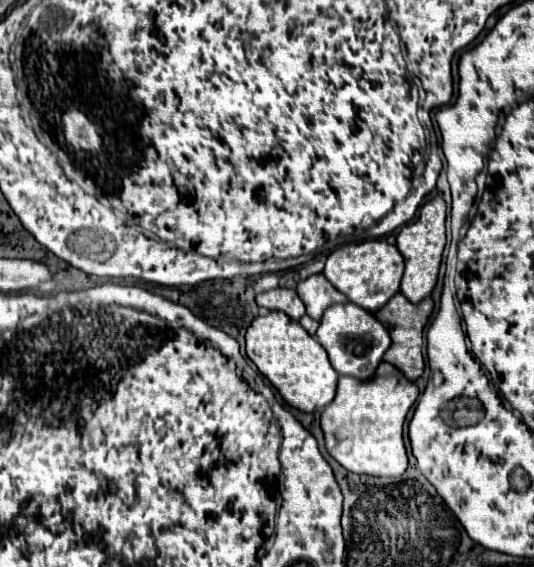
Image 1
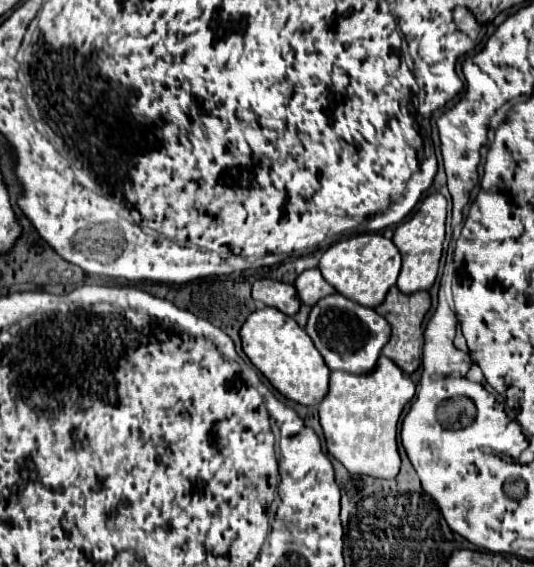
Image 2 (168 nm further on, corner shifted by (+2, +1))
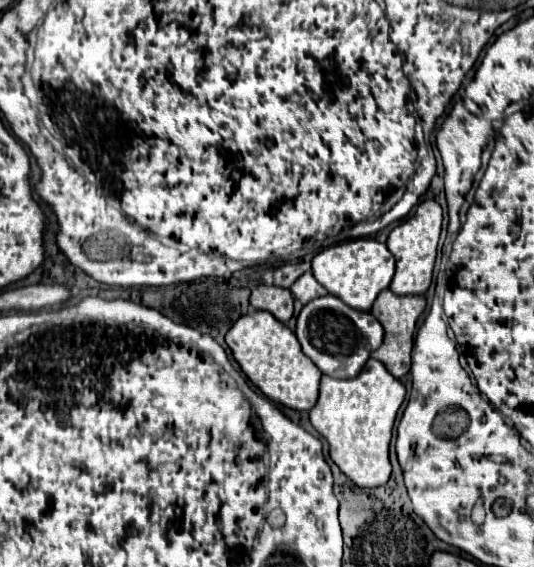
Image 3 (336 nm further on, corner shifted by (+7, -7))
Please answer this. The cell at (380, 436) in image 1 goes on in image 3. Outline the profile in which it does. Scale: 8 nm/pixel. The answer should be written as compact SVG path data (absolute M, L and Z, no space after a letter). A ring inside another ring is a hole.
M368 359L354 379L332 379L328 375L320 379L320 395L310 411L310 423L328 441L330 459L358 487L378 487L390 479L388 445L404 397L404 385L376 359Z

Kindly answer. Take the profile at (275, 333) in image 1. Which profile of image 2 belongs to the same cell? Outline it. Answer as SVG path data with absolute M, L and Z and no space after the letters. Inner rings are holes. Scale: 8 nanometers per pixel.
M257 309L241 327L241 343L249 361L267 377L267 381L287 399L299 405L319 405L329 391L329 367L315 349L311 337L293 317L277 309Z

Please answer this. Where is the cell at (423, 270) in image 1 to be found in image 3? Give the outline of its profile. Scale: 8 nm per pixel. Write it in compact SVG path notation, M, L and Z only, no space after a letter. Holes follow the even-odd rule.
M426 199L416 207L416 213L396 225L388 235L388 249L396 259L396 275L390 283L390 291L398 295L424 295L432 281L434 261L436 261L436 247L442 227L442 207L434 199Z

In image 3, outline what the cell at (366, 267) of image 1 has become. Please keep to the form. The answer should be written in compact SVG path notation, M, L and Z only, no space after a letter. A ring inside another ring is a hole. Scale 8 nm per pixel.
M372 237L352 239L334 247L328 247L314 255L312 273L316 281L320 281L328 293L342 299L346 305L362 311L370 311L374 299L382 289L388 289L394 277L394 257L388 247Z

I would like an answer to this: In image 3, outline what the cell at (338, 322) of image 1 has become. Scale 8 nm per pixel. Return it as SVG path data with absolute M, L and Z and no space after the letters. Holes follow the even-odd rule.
M324 295L306 303L296 319L294 333L302 345L302 351L314 361L314 365L324 375L330 375L334 379L356 377L372 351L382 345L384 337L384 329L372 313L352 309L334 295Z

